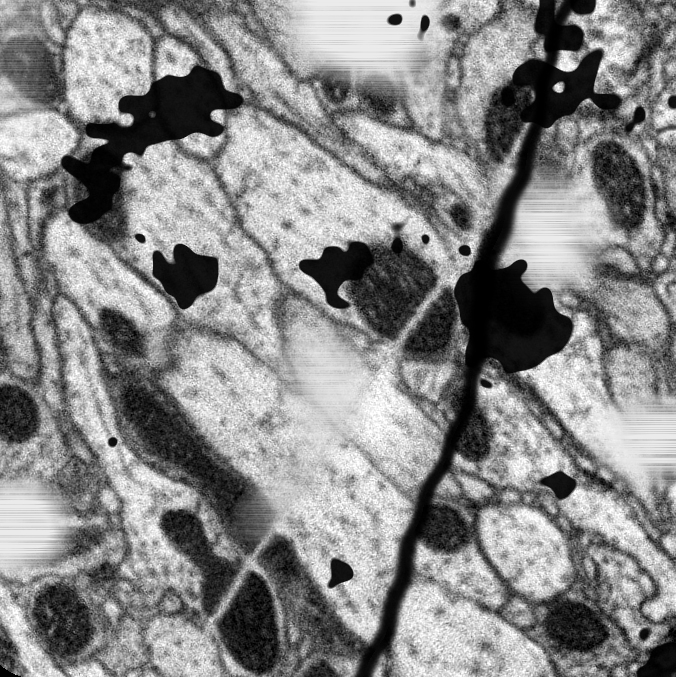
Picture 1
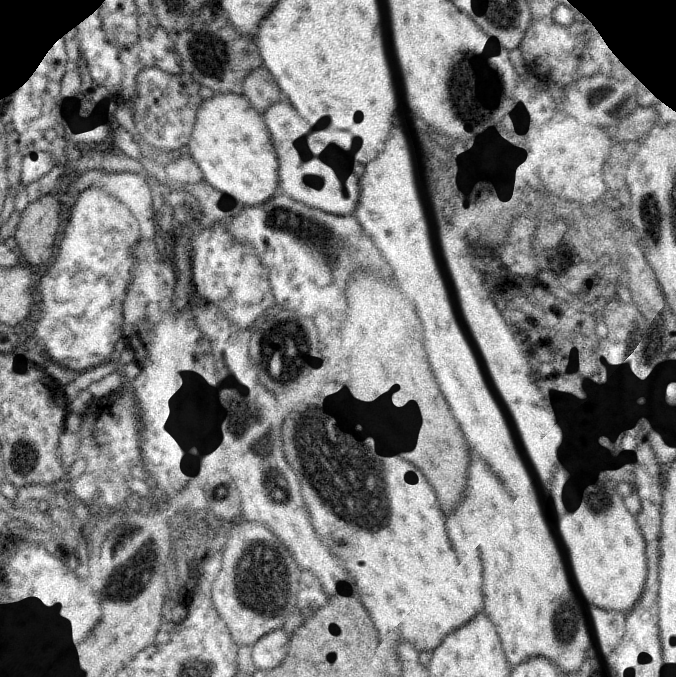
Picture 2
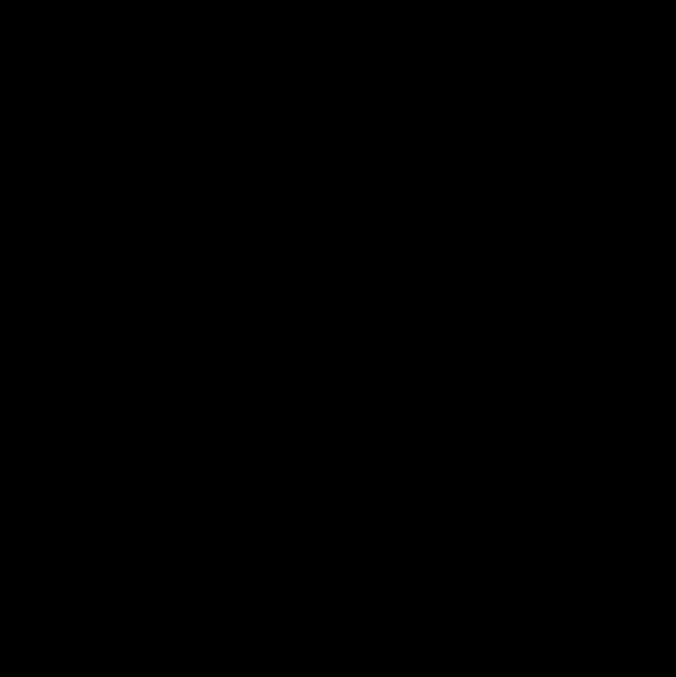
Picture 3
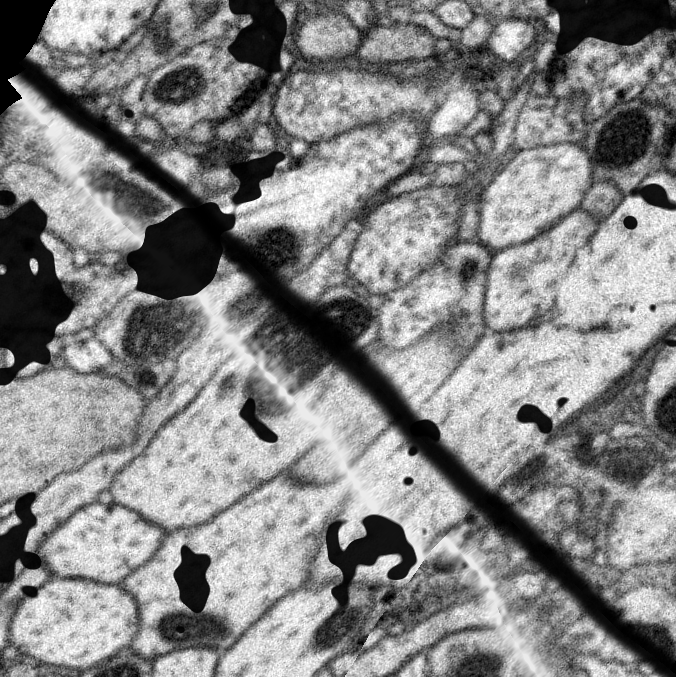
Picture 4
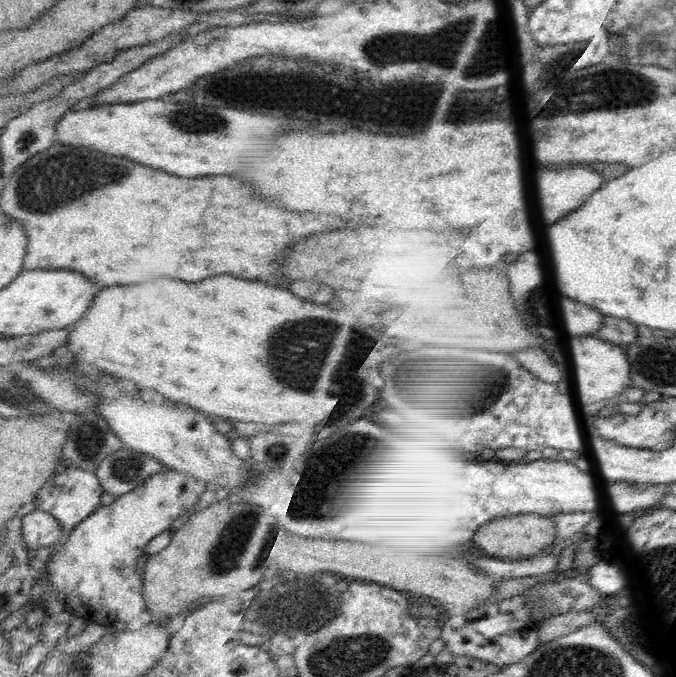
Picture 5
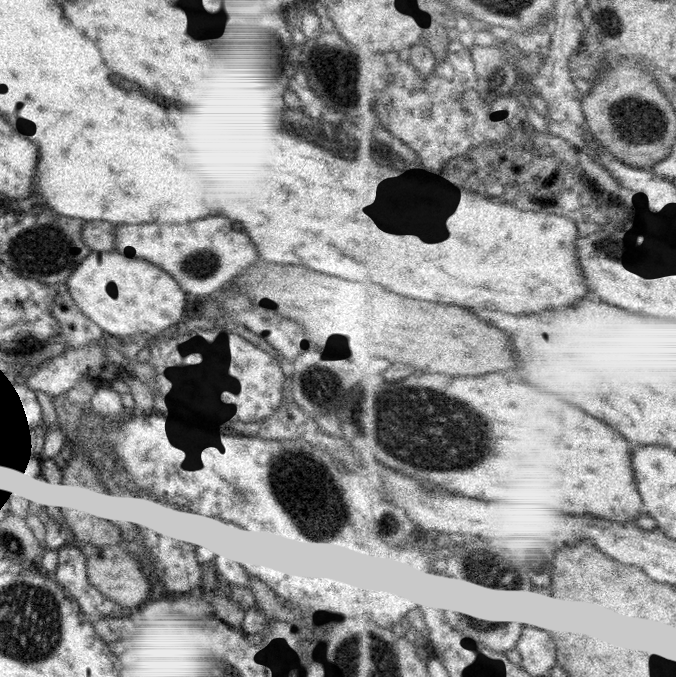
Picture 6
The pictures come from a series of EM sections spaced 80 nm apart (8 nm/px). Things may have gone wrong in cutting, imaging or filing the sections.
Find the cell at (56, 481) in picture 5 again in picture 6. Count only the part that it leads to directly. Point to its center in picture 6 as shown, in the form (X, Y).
(538, 651)

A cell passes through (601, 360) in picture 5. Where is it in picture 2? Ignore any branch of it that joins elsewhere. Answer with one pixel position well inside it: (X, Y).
(230, 147)

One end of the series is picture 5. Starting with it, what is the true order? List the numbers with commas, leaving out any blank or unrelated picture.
5, 1, 6, 4, 2

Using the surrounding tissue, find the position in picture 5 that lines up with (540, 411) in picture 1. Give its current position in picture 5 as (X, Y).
(499, 454)

